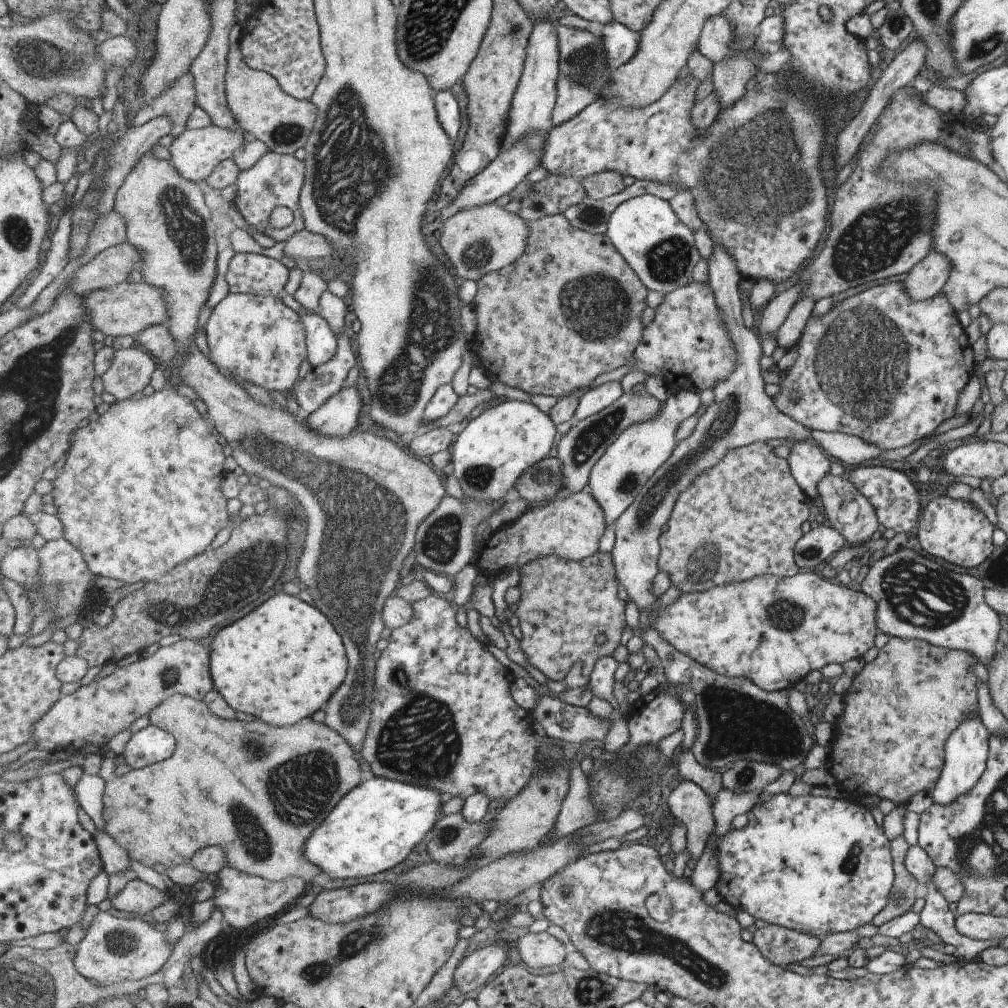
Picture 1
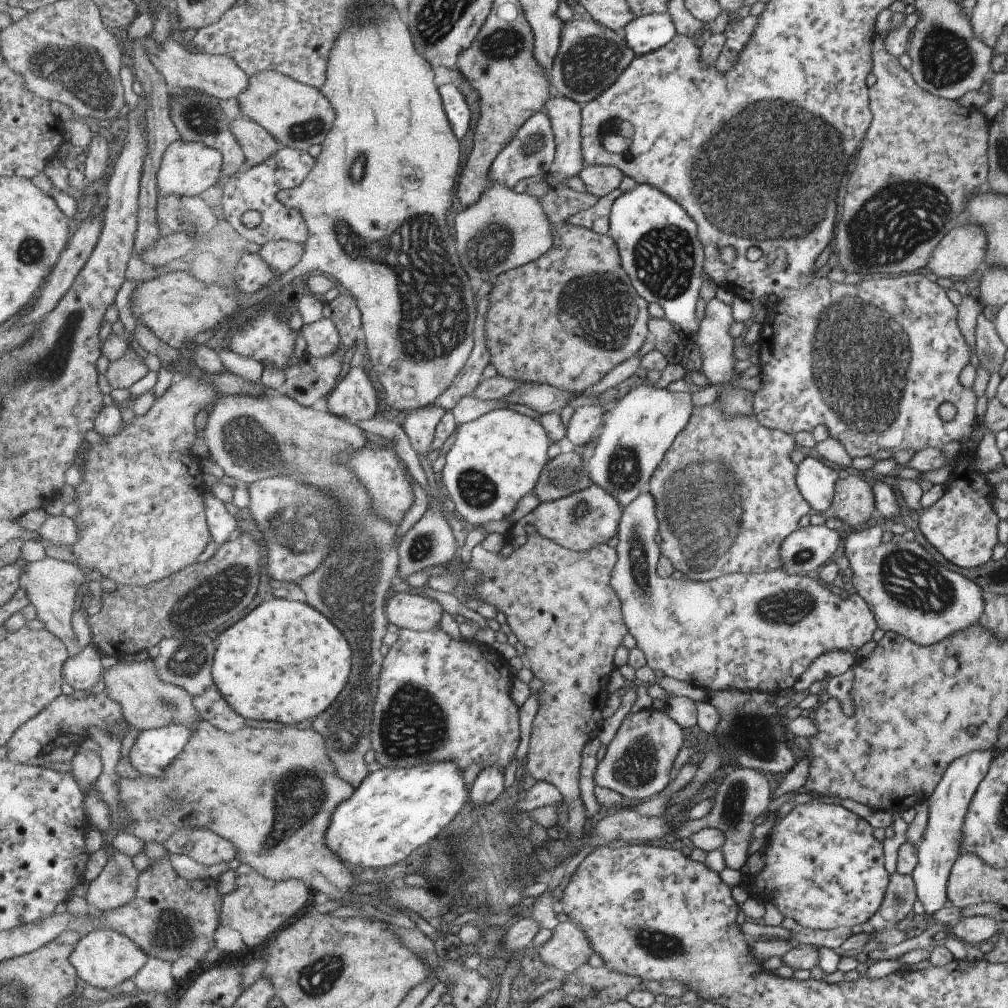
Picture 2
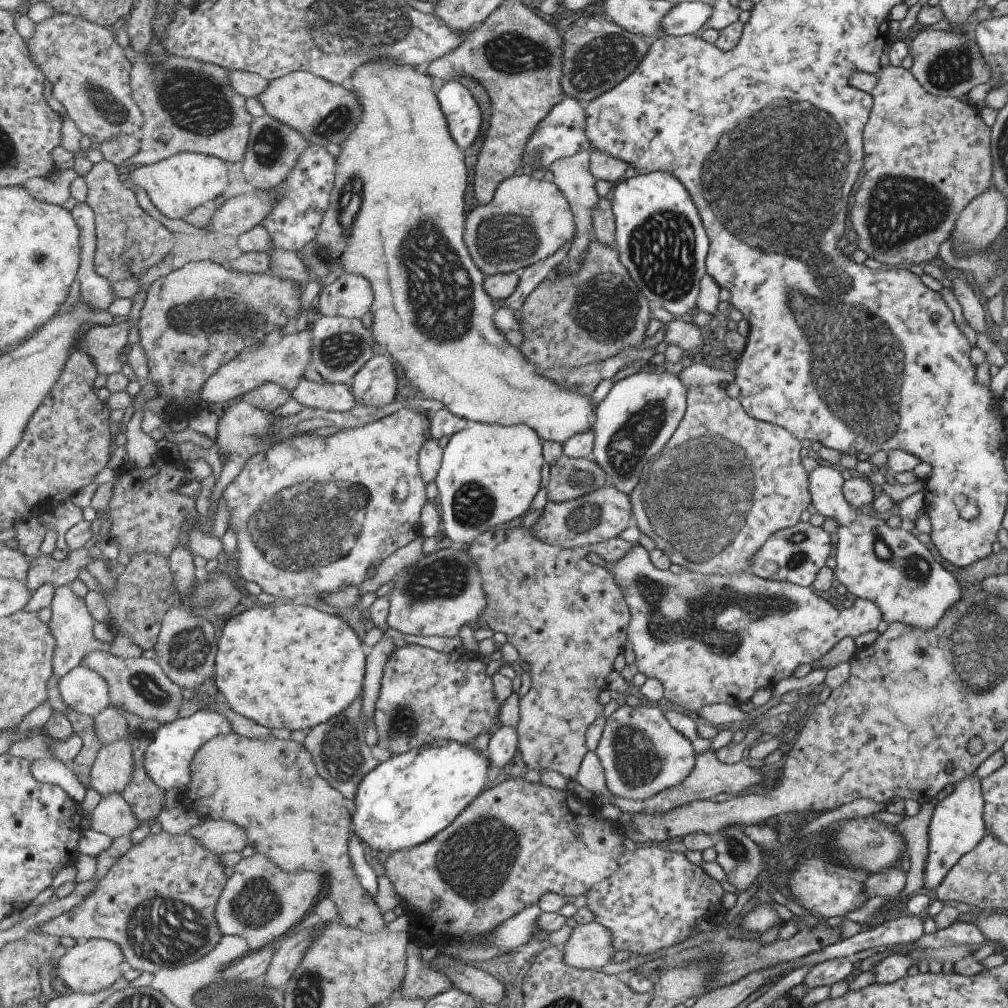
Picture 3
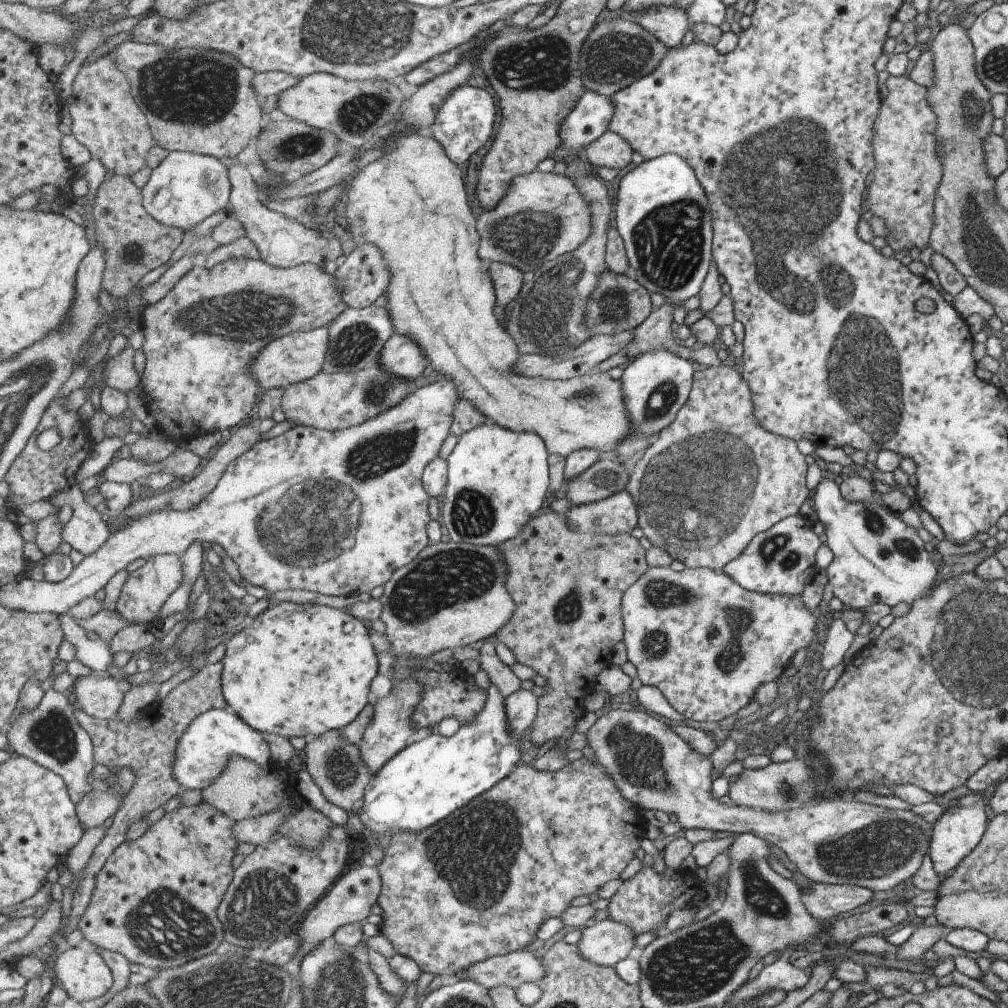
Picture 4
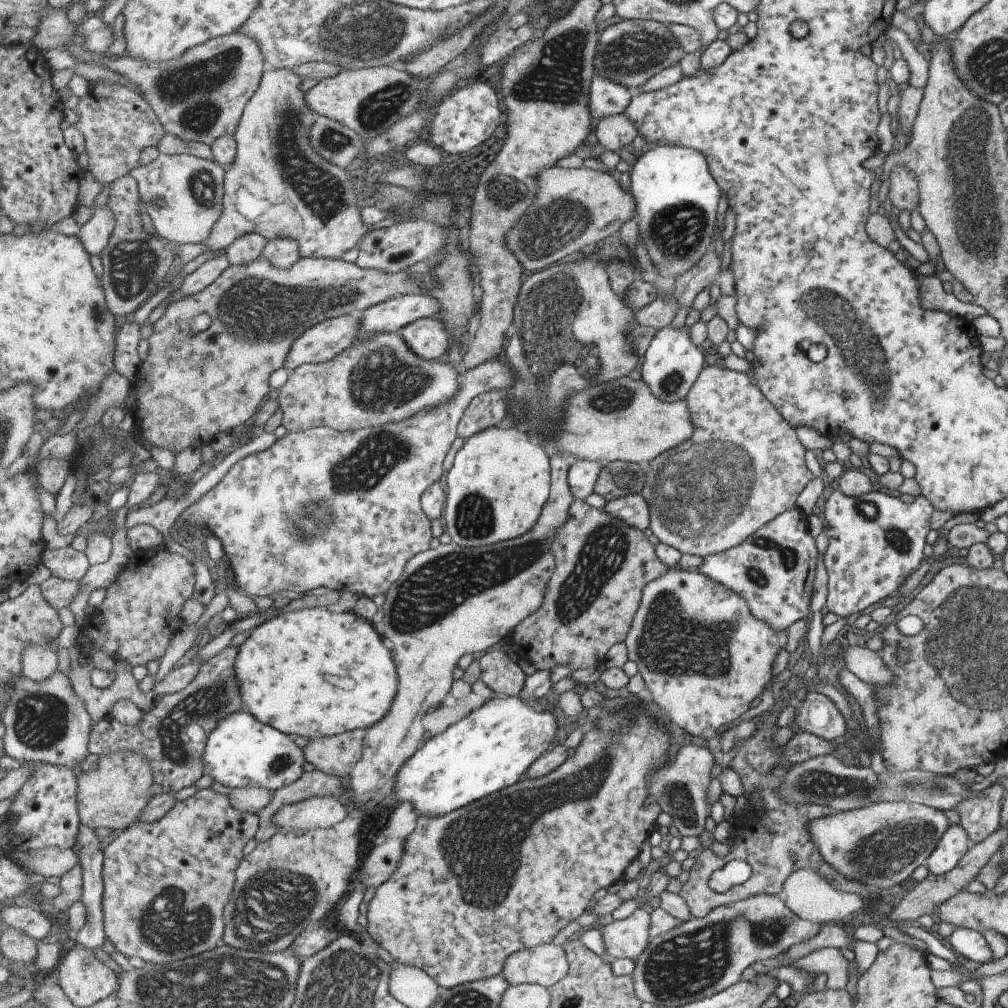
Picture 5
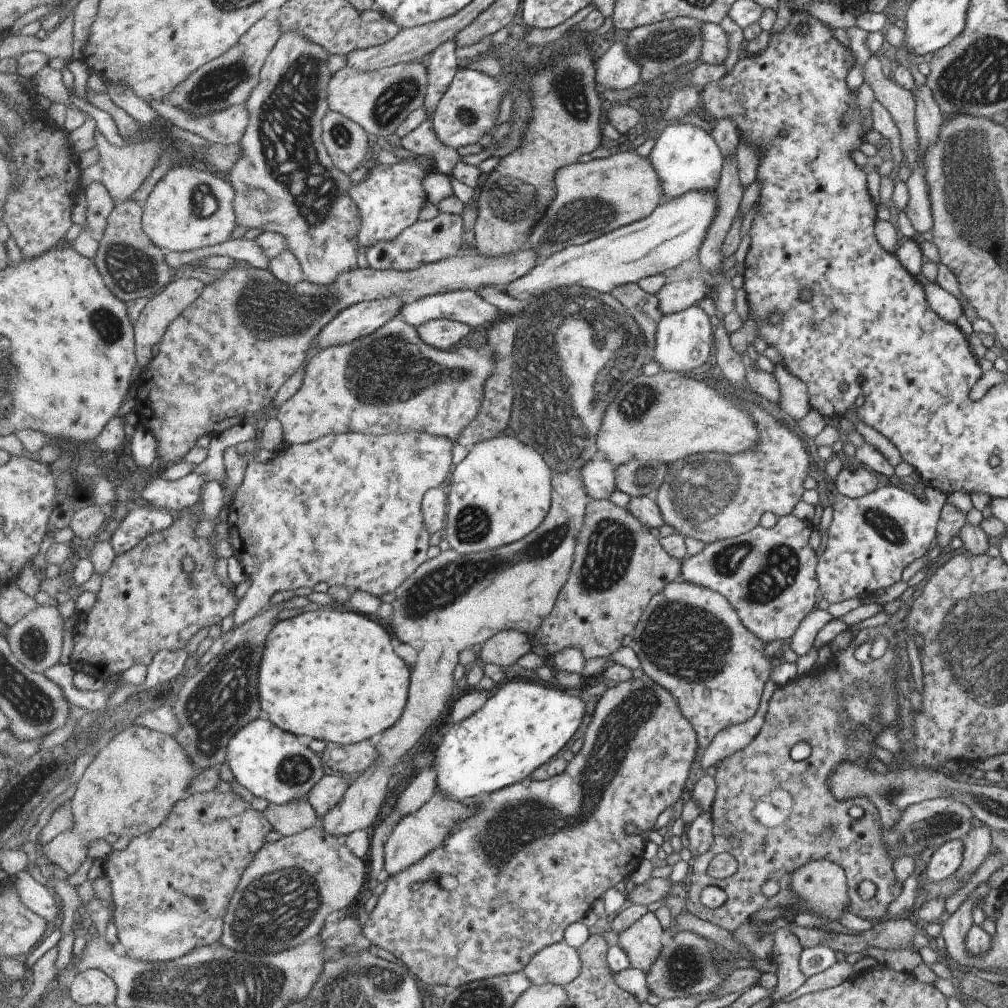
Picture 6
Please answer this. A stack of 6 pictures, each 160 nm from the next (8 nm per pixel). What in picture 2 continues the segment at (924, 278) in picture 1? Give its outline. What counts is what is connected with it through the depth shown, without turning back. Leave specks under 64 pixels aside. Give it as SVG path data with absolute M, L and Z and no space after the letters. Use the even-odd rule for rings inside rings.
M959 224L937 243L925 261L922 274L936 278L969 277L982 264L986 240L980 227Z

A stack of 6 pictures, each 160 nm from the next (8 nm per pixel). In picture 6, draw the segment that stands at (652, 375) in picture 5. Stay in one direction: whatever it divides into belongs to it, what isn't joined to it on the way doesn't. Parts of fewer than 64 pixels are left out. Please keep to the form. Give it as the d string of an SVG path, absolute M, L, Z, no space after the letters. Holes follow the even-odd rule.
M691 305L683 310L660 316L654 332L650 358L659 364L661 371L690 376L693 368L705 367L711 362L709 352L713 351L712 340L709 317L696 305Z

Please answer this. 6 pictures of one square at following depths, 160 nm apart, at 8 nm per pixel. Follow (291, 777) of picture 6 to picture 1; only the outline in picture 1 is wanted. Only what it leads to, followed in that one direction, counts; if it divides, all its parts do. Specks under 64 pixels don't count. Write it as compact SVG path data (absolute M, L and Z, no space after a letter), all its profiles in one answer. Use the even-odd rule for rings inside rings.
M150 724L131 737L121 754L132 769L142 769L171 758L176 746L177 740L172 733Z

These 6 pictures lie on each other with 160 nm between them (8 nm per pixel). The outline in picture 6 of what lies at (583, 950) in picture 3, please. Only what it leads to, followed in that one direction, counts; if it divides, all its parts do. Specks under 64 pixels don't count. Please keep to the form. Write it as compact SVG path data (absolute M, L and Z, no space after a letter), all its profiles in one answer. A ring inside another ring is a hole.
M649 911L617 935L617 946L628 958L629 967L638 968L644 974L666 937L654 913Z

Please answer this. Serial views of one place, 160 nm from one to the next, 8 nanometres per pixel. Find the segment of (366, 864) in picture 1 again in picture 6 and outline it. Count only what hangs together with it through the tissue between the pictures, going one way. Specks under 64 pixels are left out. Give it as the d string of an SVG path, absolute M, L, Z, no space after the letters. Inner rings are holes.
M521 678L515 682L506 681L493 691L485 706L474 712L468 719L459 724L452 724L435 752L432 764L436 767L437 794L444 795L454 801L478 799L493 794L501 789L511 787L515 783L528 779L533 771L541 768L561 753L573 741L573 732L577 730L583 716L583 702L573 698L571 694L555 688L545 688L543 684L523 682Z

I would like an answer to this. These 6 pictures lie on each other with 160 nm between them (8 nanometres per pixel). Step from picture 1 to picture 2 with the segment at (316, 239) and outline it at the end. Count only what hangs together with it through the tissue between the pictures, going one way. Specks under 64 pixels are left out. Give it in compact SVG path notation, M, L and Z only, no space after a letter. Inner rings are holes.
M281 241L266 244L259 253L272 266L276 273L289 272L304 257L304 244L293 241Z

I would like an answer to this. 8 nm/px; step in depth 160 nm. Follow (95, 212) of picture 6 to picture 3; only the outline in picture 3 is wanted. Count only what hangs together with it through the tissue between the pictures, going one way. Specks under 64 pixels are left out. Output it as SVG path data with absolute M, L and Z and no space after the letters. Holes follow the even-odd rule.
M58 12L35 24L32 37L25 42L30 57L52 85L53 96L61 102L83 135L89 138L93 136L99 143L117 134L141 136L146 118L132 95L131 60L127 58L123 46L117 42L114 29L73 13Z

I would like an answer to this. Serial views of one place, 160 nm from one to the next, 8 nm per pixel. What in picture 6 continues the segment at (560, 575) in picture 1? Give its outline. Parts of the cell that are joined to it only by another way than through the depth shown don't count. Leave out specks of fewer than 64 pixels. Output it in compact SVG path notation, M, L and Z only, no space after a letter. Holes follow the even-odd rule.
M591 499L587 500L587 511L584 514L583 527L580 528L579 534L576 536L576 544L573 553L573 566L569 573L565 586L561 589L559 598L557 599L556 607L553 612L545 619L541 626L536 630L534 634L534 640L539 647L543 647L549 655L556 655L558 652L564 651L565 649L577 649L581 651L584 659L595 658L595 656L613 655L613 650L617 650L621 646L621 638L631 634L636 628L636 622L641 616L641 612L648 603L648 600L656 595L662 588L665 588L666 584L673 580L678 580L680 572L680 562L675 560L672 556L669 556L660 545L660 539L653 537L648 528L641 524L636 517L628 511L618 506L613 505L607 499Z

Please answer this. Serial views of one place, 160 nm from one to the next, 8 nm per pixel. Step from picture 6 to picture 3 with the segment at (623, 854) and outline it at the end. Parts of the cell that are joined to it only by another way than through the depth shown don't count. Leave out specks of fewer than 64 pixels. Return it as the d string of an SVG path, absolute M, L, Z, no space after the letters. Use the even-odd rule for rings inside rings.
M514 774L513 778L502 782L496 787L486 789L444 831L441 831L431 840L411 849L390 854L385 863L385 876L391 880L401 900L406 900L416 911L412 916L409 916L409 918L415 919L414 925L412 923L410 928L411 932L415 933L413 936L417 938L415 942L419 942L421 945L425 943L444 944L446 940L453 936L463 936L468 941L475 942L473 940L475 936L495 930L501 922L505 922L507 918L515 916L517 912L521 912L523 908L527 908L530 904L537 905L541 894L555 892L562 897L576 897L579 894L585 894L601 879L608 877L617 868L616 856L620 855L623 850L621 838L617 834L617 826L615 826L615 822L603 822L599 816L593 816L593 810L587 806L587 803L592 802L586 801L583 804L583 802L579 802L579 799L579 797L575 798L575 795L570 791L552 789L541 784L541 782L531 784L524 780L522 776Z

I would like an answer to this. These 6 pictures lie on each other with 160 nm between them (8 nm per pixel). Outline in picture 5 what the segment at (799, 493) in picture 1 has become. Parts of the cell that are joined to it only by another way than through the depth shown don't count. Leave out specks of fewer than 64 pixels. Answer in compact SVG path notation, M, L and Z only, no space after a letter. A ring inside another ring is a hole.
M710 360L706 366L703 366L701 372L693 381L691 388L684 396L684 403L692 424L691 436L672 449L658 454L654 459L649 460L648 464L645 464L645 472L639 478L639 489L637 491L644 497L645 504L648 507L648 528L657 537L659 543L673 547L681 554L696 554L705 558L707 555L716 555L729 550L731 547L736 547L766 522L773 520L782 512L795 508L798 494L812 476L803 461L806 450L797 440L795 431L789 426L788 422L785 422L777 414L773 405L761 394L749 373L734 371Z

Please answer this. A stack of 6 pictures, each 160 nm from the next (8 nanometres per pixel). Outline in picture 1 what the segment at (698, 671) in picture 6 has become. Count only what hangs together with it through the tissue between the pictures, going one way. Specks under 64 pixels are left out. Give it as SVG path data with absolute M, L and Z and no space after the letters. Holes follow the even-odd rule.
M712 242L712 251L706 263L708 264L708 286L713 291L716 298L716 305L720 310L722 323L730 339L734 342L736 348L737 360L734 369L720 383L712 388L714 402L705 409L705 413L697 419L697 423L691 434L683 441L677 443L671 451L669 458L657 468L655 472L647 479L647 482L640 488L634 502L621 514L611 529L614 532L614 546L610 552L612 565L615 569L614 574L619 581L620 594L624 600L633 603L637 611L639 608L645 610L646 615L651 612L651 605L659 598L659 594L653 592L653 578L658 572L656 558L659 552L658 536L662 534L663 524L666 524L671 514L673 505L678 499L678 494L689 488L689 485L702 473L716 466L716 464L725 456L725 453L731 449L738 449L755 441L784 440L805 441L810 439L810 430L801 426L797 421L789 418L786 414L779 412L775 408L772 398L765 394L763 389L764 382L761 379L761 369L759 369L759 357L761 356L761 347L759 340L743 327L741 320L739 294L737 285L740 280L736 262L733 255L726 251L725 247L716 245ZM804 571L790 577L779 578L771 575L753 577L743 583L733 583L730 585L721 585L717 588L711 587L705 591L695 593L680 593L677 602L657 614L654 621L650 621L650 627L653 627L660 636L660 639L666 640L675 650L686 654L691 660L707 667L711 672L722 677L743 677L750 680L757 688L764 691L780 691L793 688L799 680L817 675L825 665L837 663L842 665L844 662L859 659L866 650L873 646L873 637L879 632L876 628L876 604L863 591L852 590L842 584L833 584L829 580L820 576L819 573Z

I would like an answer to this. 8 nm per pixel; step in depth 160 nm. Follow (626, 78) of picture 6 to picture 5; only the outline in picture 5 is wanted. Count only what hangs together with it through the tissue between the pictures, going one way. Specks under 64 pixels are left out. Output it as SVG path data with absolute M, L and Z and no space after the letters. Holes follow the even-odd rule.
M593 76L588 90L589 116L601 121L608 116L625 113L633 92L623 85L605 80L605 77Z

